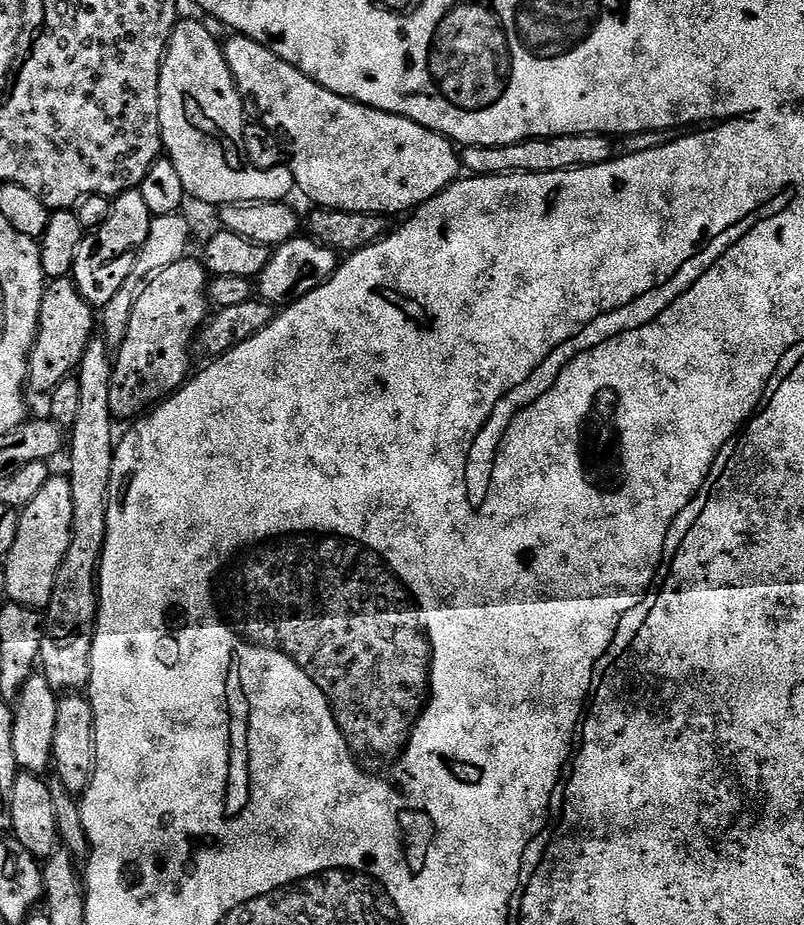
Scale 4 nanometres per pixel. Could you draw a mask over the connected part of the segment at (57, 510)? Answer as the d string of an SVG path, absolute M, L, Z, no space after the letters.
M49 475L46 486L20 512L18 538L10 546L2 566L6 570L7 599L13 604L24 604L27 608L47 609L54 578L58 578L58 566L66 558L66 546L70 546L72 523L74 522L74 490L67 475Z

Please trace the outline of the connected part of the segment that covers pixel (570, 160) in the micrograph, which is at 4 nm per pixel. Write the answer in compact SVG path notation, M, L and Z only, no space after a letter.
M599 132L569 136L539 136L506 146L465 147L462 164L473 176L506 176L510 172L565 172L571 168L598 166L613 159L613 141Z

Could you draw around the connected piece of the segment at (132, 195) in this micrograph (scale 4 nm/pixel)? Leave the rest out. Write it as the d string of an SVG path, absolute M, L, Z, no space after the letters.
M140 191L124 192L112 200L112 209L106 222L85 235L82 246L78 246L70 276L81 298L93 309L103 309L130 277L140 252L146 246L152 220L152 211L147 208Z

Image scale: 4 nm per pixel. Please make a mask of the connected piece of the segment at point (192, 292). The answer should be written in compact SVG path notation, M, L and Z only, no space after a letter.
M185 258L156 273L141 289L133 302L125 341L114 356L110 386L110 410L113 417L120 419L121 416L127 422L135 421L153 406L167 400L189 379L188 351L193 351L194 341L210 315L209 281L209 273L199 259Z

